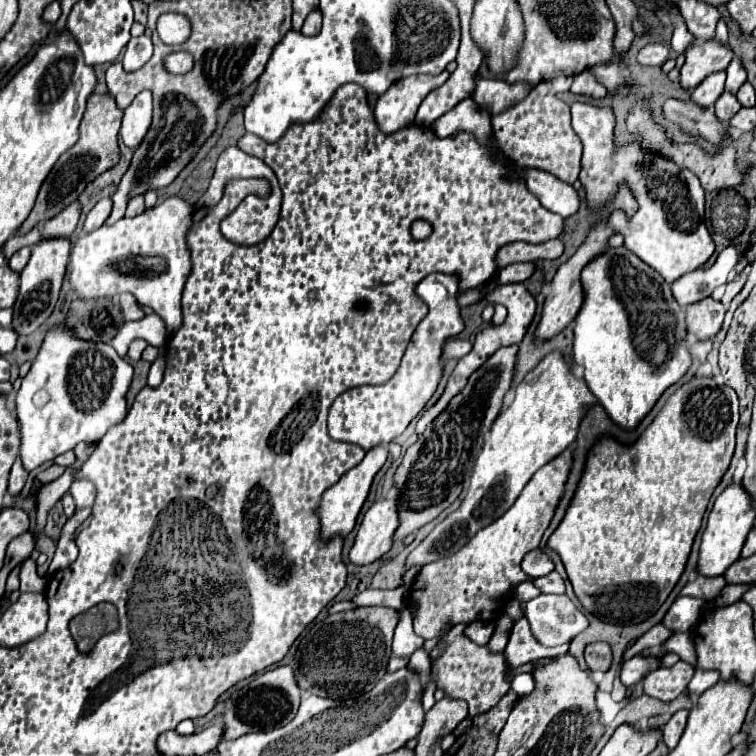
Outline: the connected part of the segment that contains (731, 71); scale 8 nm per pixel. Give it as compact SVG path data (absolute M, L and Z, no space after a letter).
M732 59L730 61L730 65L728 65L728 69L726 69L726 91L730 91L730 93L738 93L738 89L746 83L746 71L744 71L744 67L742 67L742 63L740 63L740 59Z

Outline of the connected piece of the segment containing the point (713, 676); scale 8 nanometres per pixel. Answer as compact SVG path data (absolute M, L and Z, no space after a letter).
M696 669L696 673L694 673L692 681L688 683L688 693L690 693L692 701L696 701L696 697L698 697L704 689L710 689L718 679L720 679L720 673L718 673L718 671Z

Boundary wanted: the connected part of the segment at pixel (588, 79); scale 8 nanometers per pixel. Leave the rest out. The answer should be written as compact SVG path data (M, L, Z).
M584 71L580 75L574 77L574 83L570 87L572 93L584 93L584 95L592 95L596 99L602 99L606 95L606 87L594 77L592 71Z

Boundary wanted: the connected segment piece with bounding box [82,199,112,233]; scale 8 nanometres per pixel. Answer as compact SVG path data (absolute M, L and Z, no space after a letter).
M100 199L100 201L90 209L90 213L86 215L82 233L90 233L90 231L102 227L104 221L106 221L106 217L110 215L110 211L112 211L112 199Z

